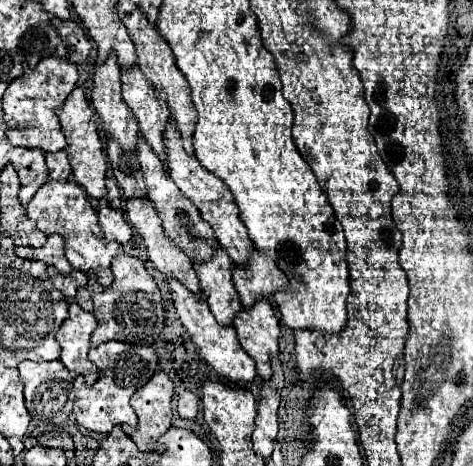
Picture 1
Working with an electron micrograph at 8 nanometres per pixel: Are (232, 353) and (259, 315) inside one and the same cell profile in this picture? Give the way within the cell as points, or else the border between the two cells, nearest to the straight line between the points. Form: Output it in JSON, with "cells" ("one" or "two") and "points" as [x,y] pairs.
{"cells":"two","points":[[233,326],[235,328],[236,336],[239,340],[240,346],[255,360],[258,374]]}

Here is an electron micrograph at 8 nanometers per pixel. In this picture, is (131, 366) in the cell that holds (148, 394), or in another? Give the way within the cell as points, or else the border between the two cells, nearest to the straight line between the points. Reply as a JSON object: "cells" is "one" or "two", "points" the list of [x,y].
{"cells":"two","points":[[137,428],[138,419],[135,410],[130,404],[131,397],[137,389],[143,387],[158,372]]}

